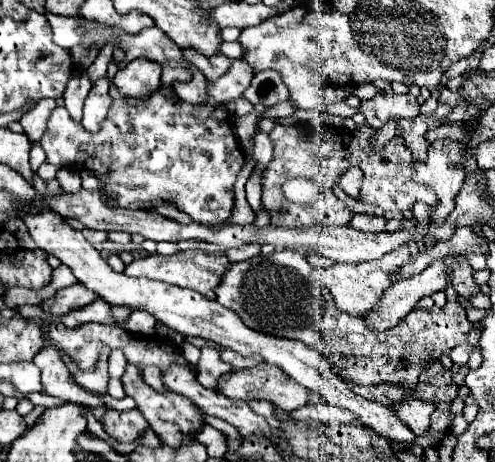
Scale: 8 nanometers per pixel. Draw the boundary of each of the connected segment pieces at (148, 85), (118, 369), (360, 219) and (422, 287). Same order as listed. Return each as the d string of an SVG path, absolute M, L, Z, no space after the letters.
M138 57L126 63L116 73L114 83L120 89L120 93L134 99L146 99L152 93L156 93L156 89L160 87L160 73L162 73L162 67L158 63Z
M120 349L111 351L108 360L108 372L111 377L121 377L125 371L126 360L124 354Z
M354 215L350 221L352 227L362 229L366 233L384 233L386 231L386 217L376 217L376 215Z
M446 257L436 259L422 273L396 281L384 299L380 301L380 311L376 315L366 315L372 329L388 329L396 325L404 315L408 315L422 297L430 297L436 291L444 291L450 285L452 275L446 273Z

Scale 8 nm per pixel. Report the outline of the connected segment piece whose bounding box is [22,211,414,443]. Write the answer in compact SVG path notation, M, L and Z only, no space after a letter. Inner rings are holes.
M42 211L36 215L22 215L22 219L30 231L30 237L36 241L36 245L40 249L44 249L48 255L54 255L64 265L68 265L72 269L72 273L76 275L76 279L86 289L94 291L106 303L118 305L118 307L128 307L128 309L148 311L150 315L154 315L156 321L164 323L166 327L170 327L186 337L192 335L192 337L210 339L210 341L220 343L222 347L230 347L230 349L238 351L240 355L260 355L264 361L276 363L278 367L282 367L300 385L308 387L310 391L322 393L322 397L326 399L328 405L336 405L340 409L352 411L360 421L368 423L368 427L372 427L378 435L384 435L390 441L404 441L404 443L414 441L414 433L388 407L356 395L338 375L334 375L328 359L318 349L304 345L300 341L258 333L258 331L246 327L234 311L222 307L216 301L204 299L200 293L196 293L192 289L182 289L182 287L174 287L174 285L168 285L162 281L150 281L144 277L128 277L124 273L116 273L100 257L100 253L82 237L80 231L74 231L68 223L62 223L64 219L60 219L58 215L54 215L50 211Z

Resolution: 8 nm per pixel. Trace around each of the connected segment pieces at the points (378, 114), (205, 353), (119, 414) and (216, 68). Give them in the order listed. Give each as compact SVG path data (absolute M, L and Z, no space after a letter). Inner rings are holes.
M376 93L376 97L360 103L360 113L366 117L366 123L374 129L382 127L390 119L398 117L416 117L420 113L420 105L416 97L410 93L394 95L394 93Z
M202 349L198 369L198 383L206 389L216 389L220 377L226 375L232 367L218 359L218 349Z
M110 409L102 417L102 427L116 441L132 443L132 441L138 441L140 437L144 437L144 433L150 429L146 419L136 421L136 417L144 417L144 415L140 415L138 409L132 409L132 411L114 411L114 409Z
M194 49L192 51L192 61L196 63L196 69L204 73L204 77L208 81L214 81L214 79L220 79L222 73L226 73L230 69L230 59L228 57L222 57L222 55L214 55L214 57L206 57L206 55L200 55L196 53Z

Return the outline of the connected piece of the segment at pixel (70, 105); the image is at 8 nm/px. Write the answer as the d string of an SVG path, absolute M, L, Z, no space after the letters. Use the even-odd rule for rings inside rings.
M80 71L70 79L66 93L64 93L64 101L66 101L64 107L68 109L68 113L74 121L82 119L82 105L84 105L84 99L88 97L90 89L92 89L92 83L90 83L86 71Z

